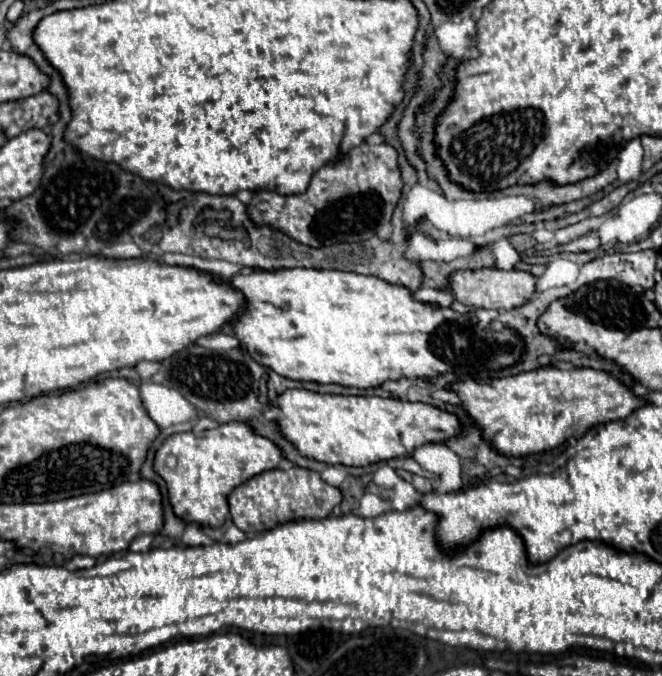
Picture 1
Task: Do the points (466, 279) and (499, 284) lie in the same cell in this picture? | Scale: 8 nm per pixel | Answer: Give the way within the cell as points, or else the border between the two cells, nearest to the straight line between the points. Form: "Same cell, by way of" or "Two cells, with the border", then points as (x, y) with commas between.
Same cell, by way of (483, 284)

